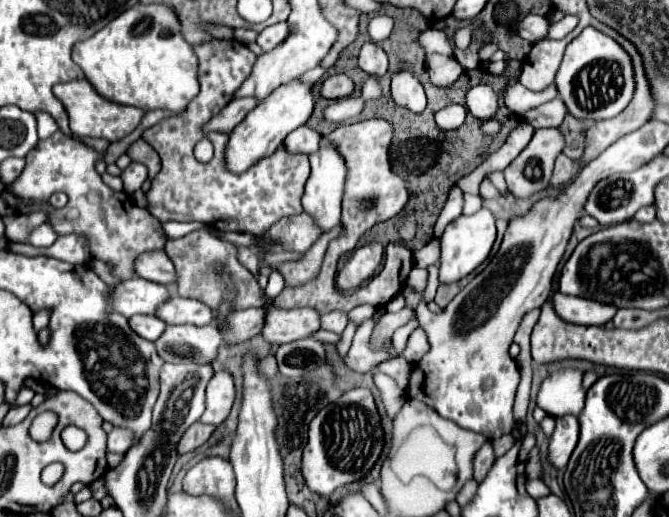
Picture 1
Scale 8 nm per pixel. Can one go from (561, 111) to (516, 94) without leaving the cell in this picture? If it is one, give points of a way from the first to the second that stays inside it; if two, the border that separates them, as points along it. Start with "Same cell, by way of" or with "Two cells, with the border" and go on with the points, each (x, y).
Two cells, with the border (521, 119), (523, 118), (523, 115), (531, 111), (531, 109), (536, 109), (537, 107), (543, 105), (543, 103), (548, 103), (549, 101), (558, 98)

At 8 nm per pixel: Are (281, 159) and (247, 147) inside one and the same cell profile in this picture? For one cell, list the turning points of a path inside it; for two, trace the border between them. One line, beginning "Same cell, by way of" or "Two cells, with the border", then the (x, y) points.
Two cells, with the border (230, 134), (225, 159), (227, 167), (237, 173), (242, 173), (262, 158), (271, 156), (284, 144)

